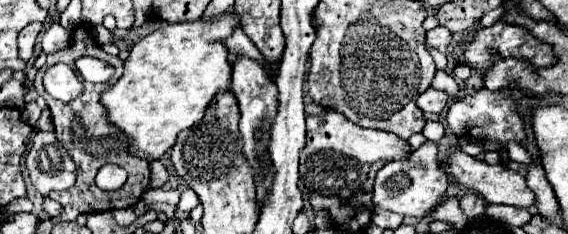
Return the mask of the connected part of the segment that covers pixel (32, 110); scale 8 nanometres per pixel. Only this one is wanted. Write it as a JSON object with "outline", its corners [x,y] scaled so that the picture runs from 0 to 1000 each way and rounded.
{"outline":[[[49,436],[46,453],[42,453],[42,470],[39,470],[39,487],[46,496],[46,521],[60,547],[63,538],[63,521],[67,521],[67,504],[70,504],[70,462],[67,462],[67,444],[63,436]]]}

